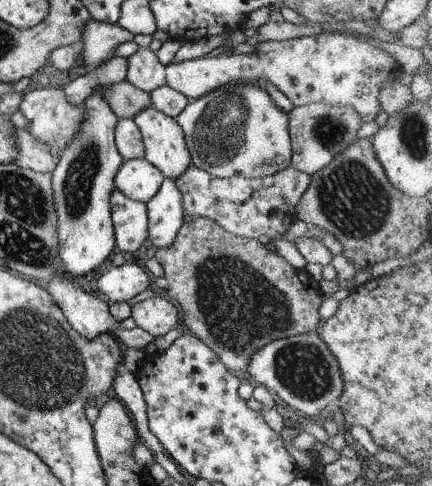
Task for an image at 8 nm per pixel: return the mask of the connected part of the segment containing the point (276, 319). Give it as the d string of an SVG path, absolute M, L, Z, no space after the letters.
M197 218L193 219L190 223L183 223L182 227L179 227L178 229L175 241L169 247L157 249L154 257L164 270L163 277L167 282L167 286L161 292L166 299L169 299L177 309L179 309L179 320L181 320L181 322L185 324L185 327L189 329L189 333L193 334L196 338L199 338L205 346L216 353L219 361L223 363L229 371L245 371L251 354L254 354L258 349L261 349L261 347L267 345L270 341L286 338L287 336L296 336L313 332L317 328L317 323L319 323L317 309L319 309L319 305L321 305L318 282L313 280L313 278L305 271L290 266L283 257L265 249L265 246L255 238L233 236L228 231L221 228L220 225L217 225L212 219Z

